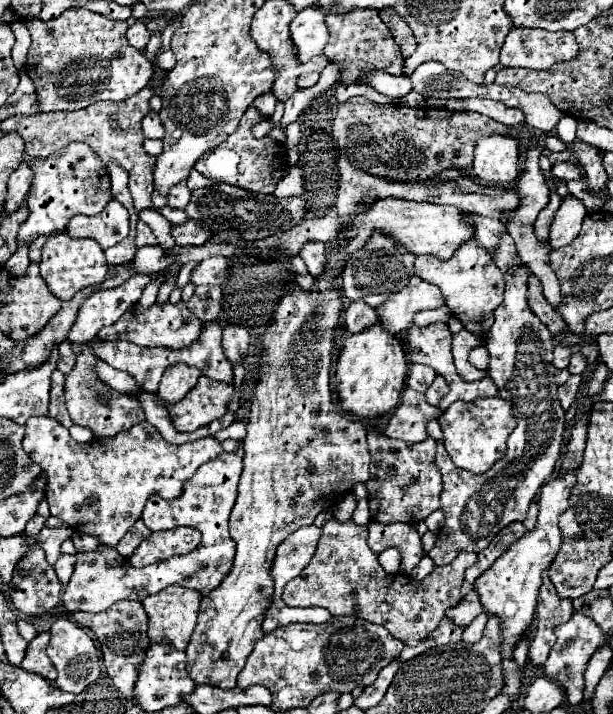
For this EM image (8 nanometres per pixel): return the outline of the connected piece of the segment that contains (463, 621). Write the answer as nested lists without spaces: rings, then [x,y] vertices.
[[[475,591],[467,593],[465,601],[461,601],[457,607],[447,611],[447,615],[459,625],[469,625],[481,613],[483,613],[483,605],[479,601],[479,593],[475,593]]]

